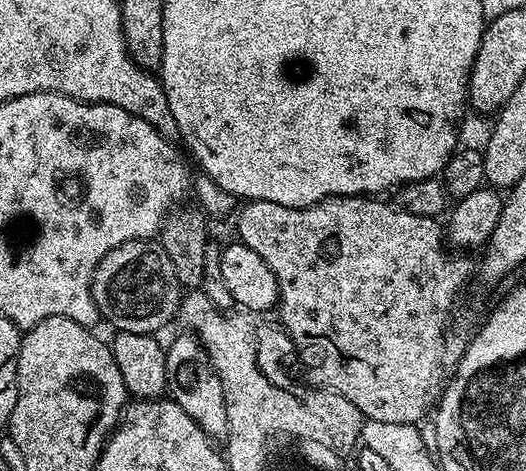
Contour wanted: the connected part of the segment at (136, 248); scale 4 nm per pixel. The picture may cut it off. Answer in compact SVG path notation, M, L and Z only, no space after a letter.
M131 239L106 253L93 270L89 288L97 314L117 331L151 335L178 314L183 288L177 280L171 257L153 239Z

